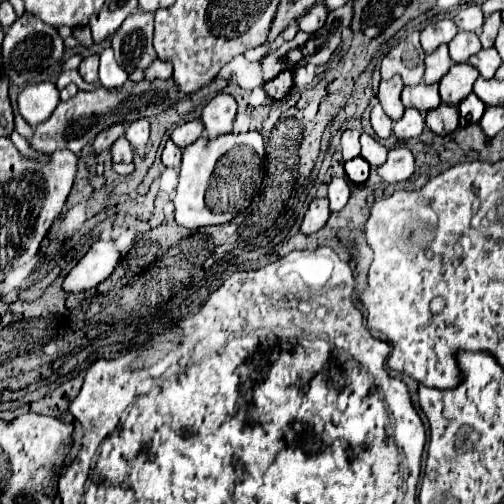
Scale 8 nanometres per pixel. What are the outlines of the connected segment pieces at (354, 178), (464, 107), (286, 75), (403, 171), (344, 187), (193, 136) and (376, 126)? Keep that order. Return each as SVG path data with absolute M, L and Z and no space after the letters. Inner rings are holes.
M353 158L349 162L345 162L345 172L347 172L347 178L355 184L363 184L367 178L369 178L369 164L365 158Z
M469 94L461 104L459 104L459 114L461 114L461 126L469 126L473 122L479 122L485 112L485 104L475 96Z
M291 70L281 72L277 78L265 82L263 88L265 88L267 94L269 94L271 98L275 98L275 100L285 98L285 96L291 92L291 88L293 88L293 72L291 72Z
M405 146L391 148L389 150L389 156L387 156L387 162L383 166L379 166L377 172L383 178L383 182L387 182L387 184L405 182L415 172L415 156Z
M333 178L333 182L329 184L329 196L327 196L331 212L339 212L347 204L349 194L351 194L349 182L345 178Z
M191 120L191 122L185 122L185 124L177 126L171 132L171 140L183 150L189 144L193 144L201 134L203 134L203 122L201 120Z
M379 104L373 106L373 112L371 112L371 126L375 130L375 134L379 138L389 138L391 136L391 130L393 130L393 122L391 118L383 112L383 108Z

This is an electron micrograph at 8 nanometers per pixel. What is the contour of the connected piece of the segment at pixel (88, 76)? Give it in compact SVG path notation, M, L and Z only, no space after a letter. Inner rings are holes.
M99 54L85 58L79 66L79 72L87 82L97 82L97 70L99 70Z

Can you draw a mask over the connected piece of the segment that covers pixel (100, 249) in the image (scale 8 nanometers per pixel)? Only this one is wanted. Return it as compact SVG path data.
M97 240L89 252L77 262L77 266L67 274L63 282L65 292L83 292L101 284L117 266L119 252L113 240Z

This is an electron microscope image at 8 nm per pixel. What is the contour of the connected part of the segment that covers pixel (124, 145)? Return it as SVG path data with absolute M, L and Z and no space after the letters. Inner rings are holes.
M121 136L113 146L111 146L113 162L133 162L133 148L125 136Z

